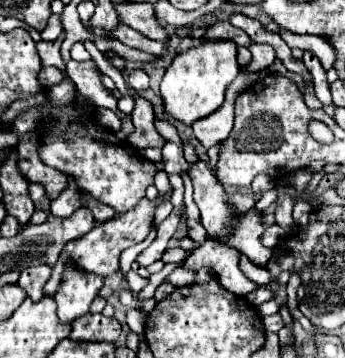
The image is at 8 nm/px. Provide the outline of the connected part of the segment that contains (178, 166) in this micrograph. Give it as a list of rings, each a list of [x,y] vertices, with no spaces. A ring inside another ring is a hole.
[[[155,120],[157,132],[165,138],[163,146],[163,170],[169,174],[181,174],[189,170],[189,162],[183,156],[183,140],[179,138],[175,126],[167,120]]]

